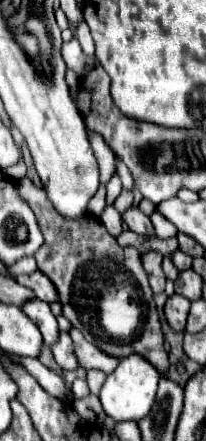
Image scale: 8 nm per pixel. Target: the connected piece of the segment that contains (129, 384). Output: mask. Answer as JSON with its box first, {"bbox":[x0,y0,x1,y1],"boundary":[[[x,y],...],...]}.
{"bbox":[99,354,161,422],"boundary":[[[131,354],[127,358],[123,358],[119,362],[119,366],[107,376],[107,380],[101,388],[99,400],[103,404],[103,410],[117,422],[143,418],[145,414],[149,414],[149,410],[155,402],[159,378],[161,378],[159,370],[155,366],[151,366],[151,362],[147,362],[147,358],[143,358],[141,354]]]}

